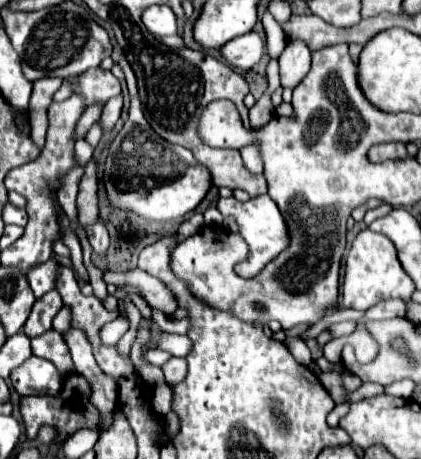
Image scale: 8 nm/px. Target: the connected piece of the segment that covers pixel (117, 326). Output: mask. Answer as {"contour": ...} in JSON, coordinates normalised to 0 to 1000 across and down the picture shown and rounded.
{"contour":[[[283,686],[273,699],[254,704],[245,717],[240,717],[240,739],[245,747],[264,752],[264,747],[278,747],[306,717],[306,695],[302,686]]]}

